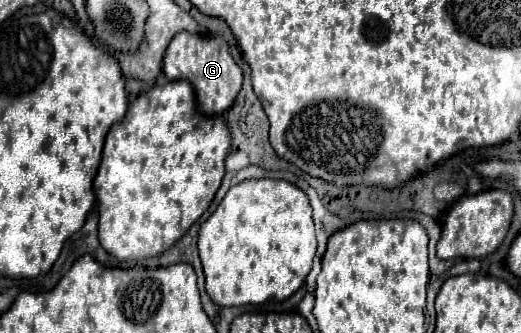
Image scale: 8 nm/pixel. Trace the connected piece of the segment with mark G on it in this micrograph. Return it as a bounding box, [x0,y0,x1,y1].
[162,32,242,116]

